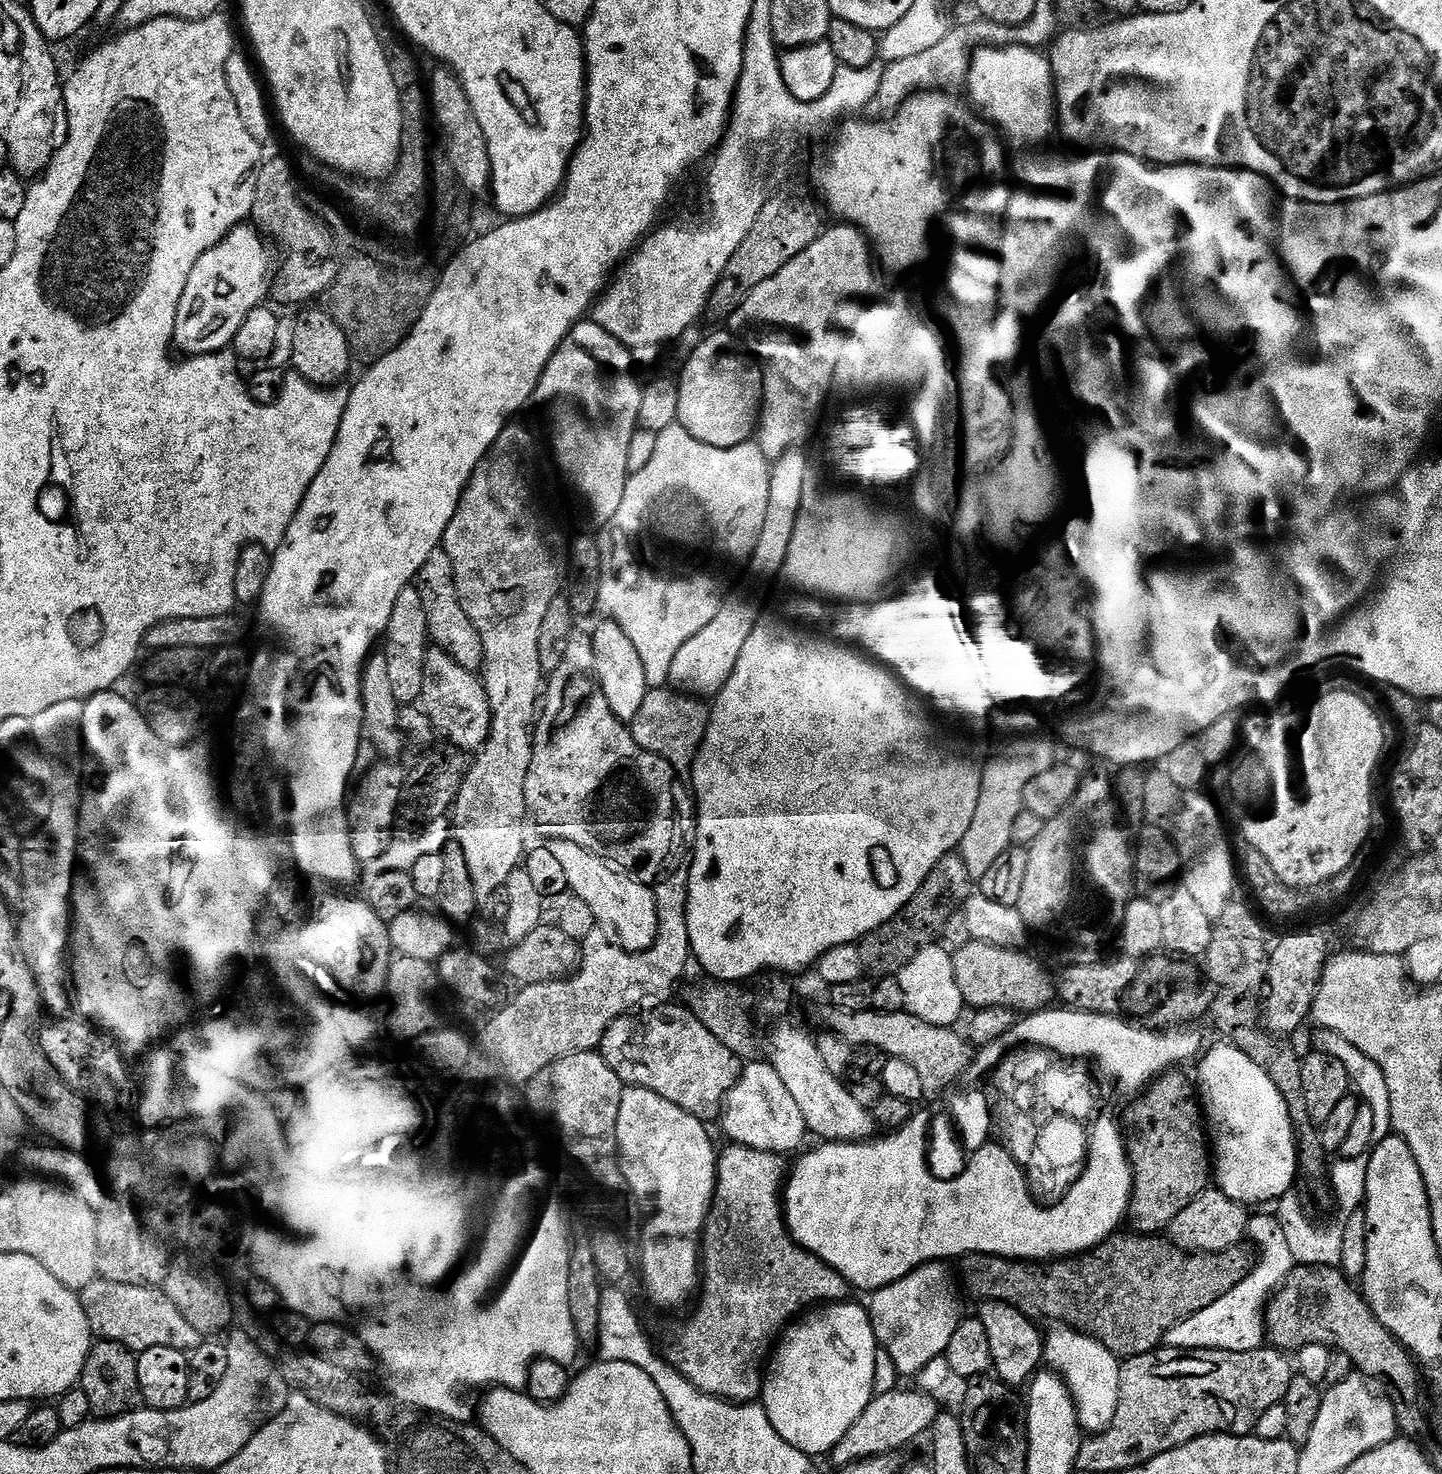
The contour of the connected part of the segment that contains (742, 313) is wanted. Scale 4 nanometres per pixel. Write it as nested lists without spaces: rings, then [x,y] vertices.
[[[836,222],[833,228],[825,227],[816,239],[795,256],[789,257],[776,273],[745,292],[744,299],[727,317],[727,327],[743,341],[764,375],[764,399],[760,401],[760,419],[756,421],[754,443],[768,461],[776,460],[793,446],[803,445],[800,443],[815,430],[820,411],[828,400],[828,391],[831,393],[834,388],[832,379],[836,373],[836,359],[842,339],[842,328],[840,332],[836,325],[840,320],[840,311],[847,300],[871,290],[872,264],[874,268],[870,245],[864,233],[854,224]]]

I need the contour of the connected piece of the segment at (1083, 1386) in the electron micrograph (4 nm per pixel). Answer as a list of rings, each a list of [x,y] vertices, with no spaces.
[[[1060,1330],[1047,1337],[1044,1346],[1044,1360],[1056,1376],[1060,1377],[1072,1396],[1076,1406],[1077,1422],[1085,1433],[1107,1432],[1114,1422],[1118,1410],[1120,1393],[1121,1361],[1105,1345],[1087,1335],[1073,1331]]]

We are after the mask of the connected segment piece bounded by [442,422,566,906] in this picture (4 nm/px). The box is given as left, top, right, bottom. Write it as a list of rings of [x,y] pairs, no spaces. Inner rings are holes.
[[[516,423],[505,424],[486,455],[477,462],[442,541],[444,553],[452,559],[458,598],[482,638],[482,679],[492,710],[488,741],[475,753],[472,769],[463,773],[460,793],[454,805],[456,834],[466,854],[476,903],[480,906],[484,906],[488,896],[503,889],[510,874],[514,874],[526,855],[524,819],[530,816],[526,802],[526,774],[530,770],[532,734],[542,700],[538,633],[542,617],[546,615],[546,606],[561,595],[560,583],[566,580],[564,524],[560,521],[560,504],[556,501],[548,468],[544,465],[544,448],[530,425]]]

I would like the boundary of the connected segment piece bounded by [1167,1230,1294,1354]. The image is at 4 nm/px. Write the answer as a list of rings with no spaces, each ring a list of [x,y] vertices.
[[[1280,1230],[1268,1232],[1260,1240],[1260,1265],[1249,1271],[1244,1279],[1226,1298],[1222,1298],[1214,1306],[1202,1310],[1191,1320],[1185,1320],[1178,1325],[1173,1332],[1168,1334],[1167,1343],[1176,1348],[1209,1348],[1212,1354],[1256,1354],[1263,1344],[1266,1344],[1266,1309],[1277,1291],[1278,1286],[1283,1285],[1289,1279],[1288,1267],[1293,1267],[1294,1261],[1290,1250],[1287,1248],[1286,1238]]]

